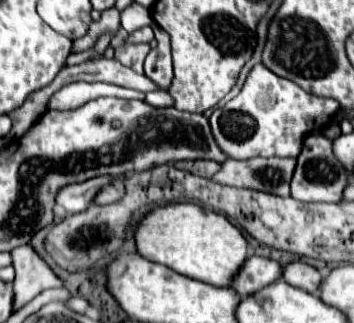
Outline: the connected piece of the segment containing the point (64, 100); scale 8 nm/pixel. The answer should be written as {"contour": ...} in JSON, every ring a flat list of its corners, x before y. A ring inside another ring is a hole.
{"contour":[[70,82,52,94,52,98,48,100,48,108,50,110,72,110,72,108,80,108,82,104,86,104,88,100,98,98,98,96,120,96,120,98,128,98,128,100,144,100,146,94,134,92,130,88,122,88,116,84]]}

